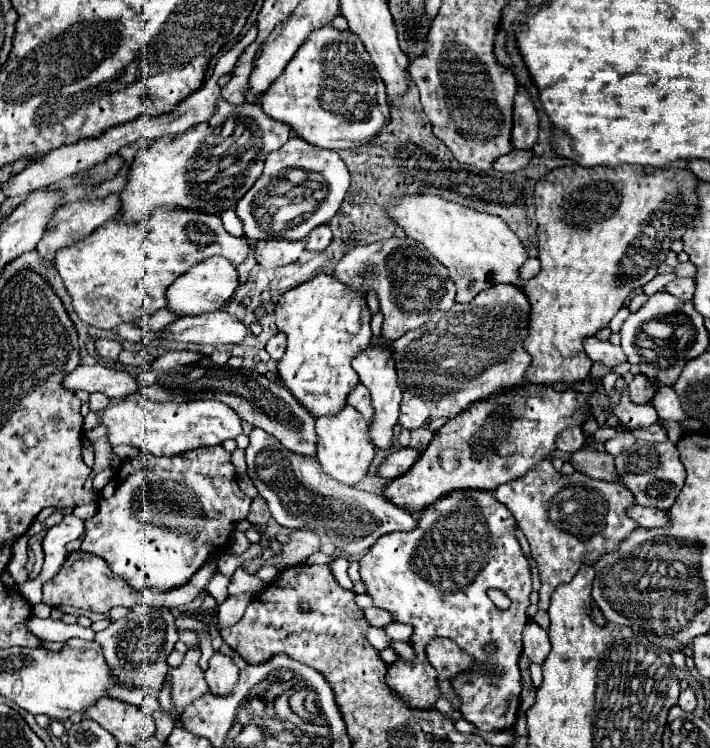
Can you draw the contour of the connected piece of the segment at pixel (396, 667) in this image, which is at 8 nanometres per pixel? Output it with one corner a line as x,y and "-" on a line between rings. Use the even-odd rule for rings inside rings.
473,491
473,493
455,493
455,497
445,497
445,501
437,501
433,509
425,509
421,513
421,525
409,533
387,533
377,539
377,543
359,559
361,581
367,589
367,595
373,599
373,605
391,613
395,623
405,623
413,627
413,635
409,639
415,659
411,663
391,663
387,667
385,683
389,689
405,701
411,709
433,709
439,697
437,689
437,671
427,661
425,647
435,637
447,637
457,643
465,653
473,655
479,663
493,663
503,671
501,677
493,679
485,671
463,673
453,679
453,687
457,697
461,699
461,715
479,731
503,731
511,729
519,711
519,693
521,693
521,673
519,673
519,657
523,653
521,633
527,625
527,607
531,593
531,571
525,555
515,539
515,521
509,515
509,509
501,505
493,493
-
487,589
501,589
509,599
511,607
501,611
489,601
-
493,643
495,653
487,655
485,645

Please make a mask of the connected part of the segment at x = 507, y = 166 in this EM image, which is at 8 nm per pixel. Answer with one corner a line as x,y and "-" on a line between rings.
513,151
513,153
499,157
499,161
493,163
493,169
497,169
497,171
519,171
529,161
531,161
531,151

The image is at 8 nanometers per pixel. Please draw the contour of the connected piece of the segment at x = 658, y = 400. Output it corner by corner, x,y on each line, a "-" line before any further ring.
671,386
659,387
652,399
652,405
656,409
660,419
683,421
687,419
681,407
678,395

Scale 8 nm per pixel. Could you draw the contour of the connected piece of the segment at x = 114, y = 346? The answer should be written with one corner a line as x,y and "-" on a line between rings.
97,339
95,341
95,351
103,361
117,361
119,353
121,353
121,343
113,341
113,339

